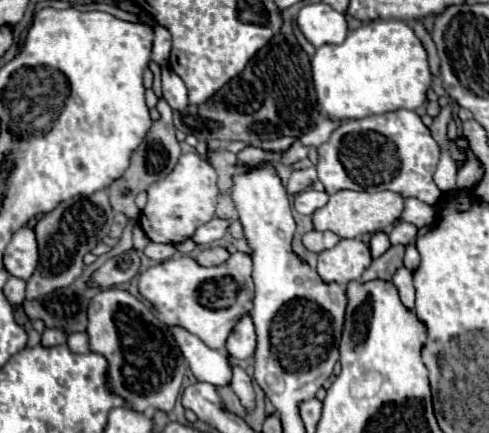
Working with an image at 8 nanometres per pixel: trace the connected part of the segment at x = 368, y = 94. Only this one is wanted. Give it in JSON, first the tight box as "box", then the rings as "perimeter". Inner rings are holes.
{"box":[312,19,432,119],"perimeter":[[[376,19],[348,33],[342,45],[322,45],[312,57],[318,101],[332,119],[362,119],[398,109],[418,109],[432,83],[428,53],[406,21]]]}

